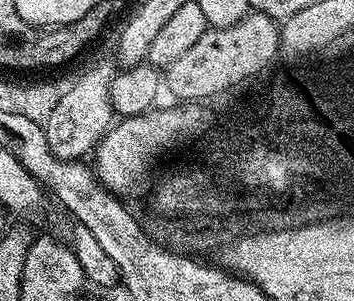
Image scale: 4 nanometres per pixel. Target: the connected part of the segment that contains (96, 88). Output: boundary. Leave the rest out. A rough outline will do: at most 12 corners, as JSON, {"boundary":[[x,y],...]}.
{"boundary":[[98,63],[43,126],[58,159],[83,158],[114,123],[114,68]]}

